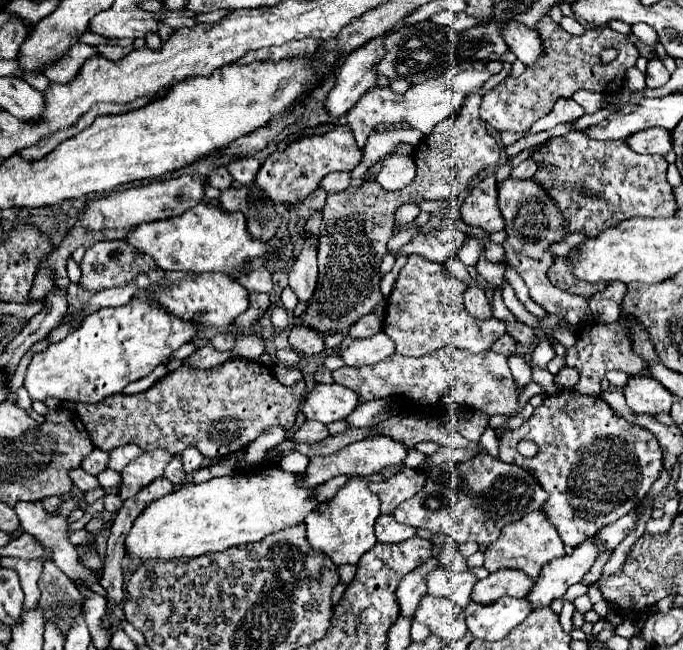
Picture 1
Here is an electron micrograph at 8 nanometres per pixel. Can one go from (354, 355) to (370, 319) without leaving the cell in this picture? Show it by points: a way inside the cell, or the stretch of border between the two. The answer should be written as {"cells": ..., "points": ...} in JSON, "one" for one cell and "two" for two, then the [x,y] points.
{"cells":"two","points":[[354,339],[368,338],[377,334],[377,332],[382,331]]}

